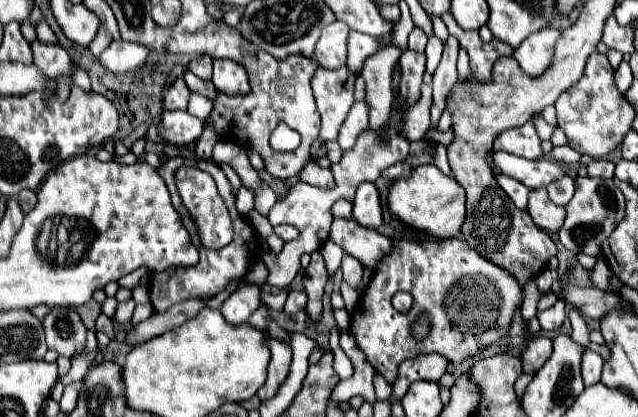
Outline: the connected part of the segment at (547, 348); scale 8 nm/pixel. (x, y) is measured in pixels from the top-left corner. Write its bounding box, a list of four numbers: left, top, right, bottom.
[521,335,553,373]

